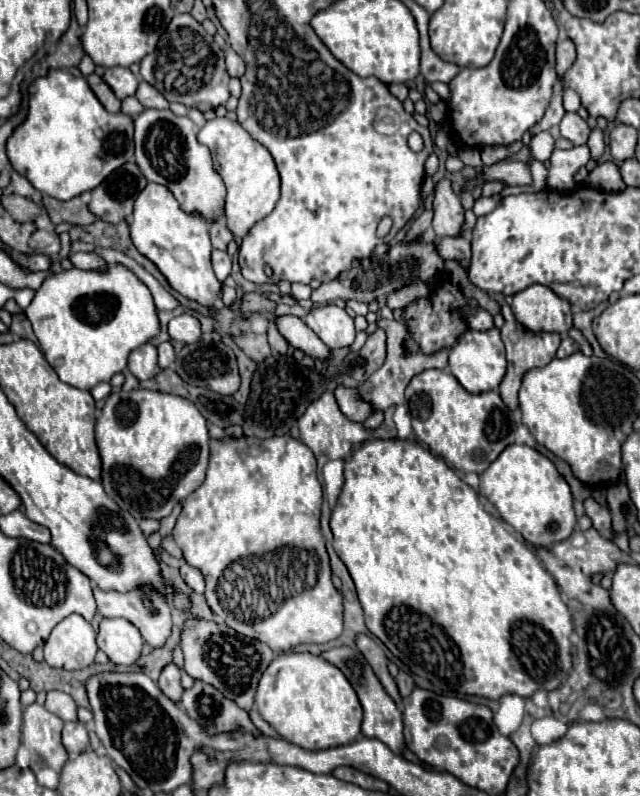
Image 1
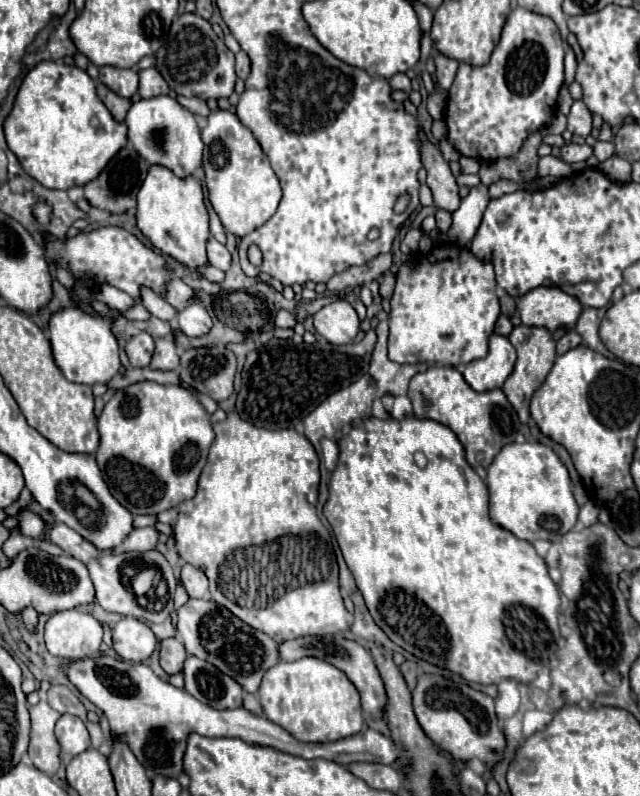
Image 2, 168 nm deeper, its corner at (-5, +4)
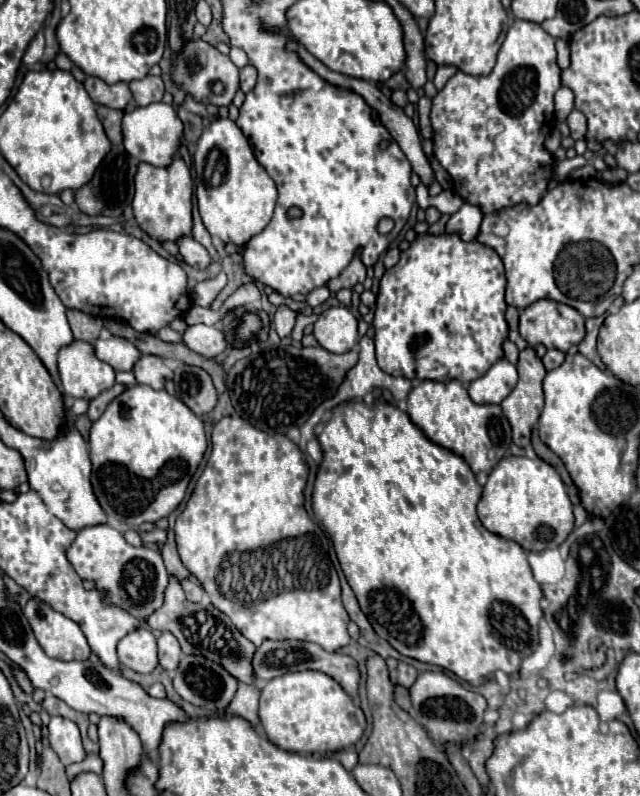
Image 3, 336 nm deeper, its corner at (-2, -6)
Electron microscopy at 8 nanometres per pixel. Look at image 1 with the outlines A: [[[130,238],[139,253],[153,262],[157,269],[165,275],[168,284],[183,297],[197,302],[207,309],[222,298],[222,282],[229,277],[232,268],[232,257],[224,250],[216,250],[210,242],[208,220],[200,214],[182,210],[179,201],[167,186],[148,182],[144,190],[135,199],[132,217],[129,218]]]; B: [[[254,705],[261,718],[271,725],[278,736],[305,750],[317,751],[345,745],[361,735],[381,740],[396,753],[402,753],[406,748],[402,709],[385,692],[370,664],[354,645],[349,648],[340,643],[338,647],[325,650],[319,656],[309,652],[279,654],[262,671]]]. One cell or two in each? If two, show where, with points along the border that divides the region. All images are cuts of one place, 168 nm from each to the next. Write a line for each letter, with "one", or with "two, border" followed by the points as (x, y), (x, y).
A: two, border (214, 249), (210, 253), (210, 262), (215, 277), (221, 283)
B: two, border (318, 656), (332, 663), (346, 677), (358, 697), (362, 710), (359, 730), (361, 734)

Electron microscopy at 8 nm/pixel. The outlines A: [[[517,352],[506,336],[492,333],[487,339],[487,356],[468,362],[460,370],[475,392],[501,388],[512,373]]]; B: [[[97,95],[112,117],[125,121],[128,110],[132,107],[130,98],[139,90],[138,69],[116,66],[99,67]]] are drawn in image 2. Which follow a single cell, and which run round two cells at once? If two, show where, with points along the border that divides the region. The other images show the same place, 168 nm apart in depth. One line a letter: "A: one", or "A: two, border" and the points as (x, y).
A: one
B: two, border (98, 81), (101, 81), (119, 95), (129, 99)

